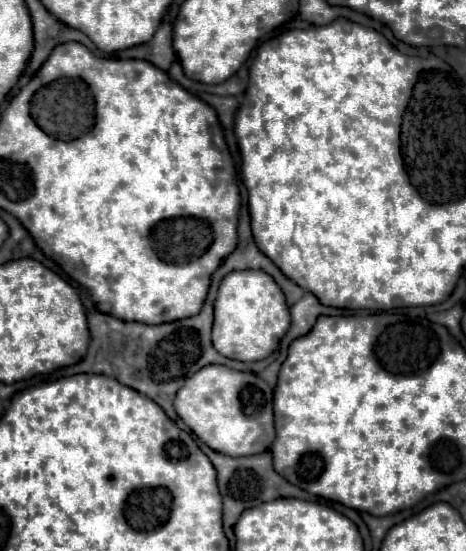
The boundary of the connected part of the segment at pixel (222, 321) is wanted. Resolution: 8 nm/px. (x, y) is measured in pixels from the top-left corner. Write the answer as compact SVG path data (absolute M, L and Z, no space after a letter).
M237 270L223 278L215 300L213 322L213 346L217 352L241 362L263 360L279 346L289 324L291 316L285 294L269 274L263 270Z

